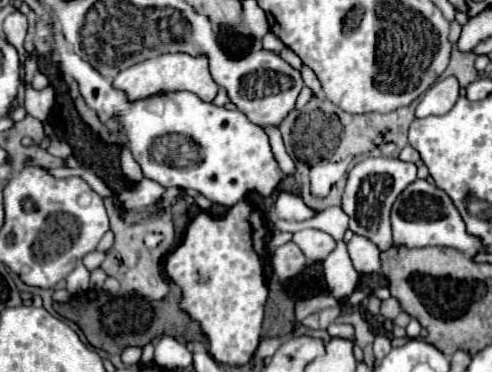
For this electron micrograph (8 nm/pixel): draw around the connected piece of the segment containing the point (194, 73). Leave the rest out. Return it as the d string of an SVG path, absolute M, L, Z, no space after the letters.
M163 54L151 60L143 60L139 64L133 64L125 70L121 70L115 78L113 78L113 88L125 92L129 102L137 102L137 100L147 100L151 96L157 94L167 94L167 92L193 92L197 94L203 102L211 102L217 94L217 84L213 82L209 68L207 68L207 60L205 56L185 56L185 54Z

